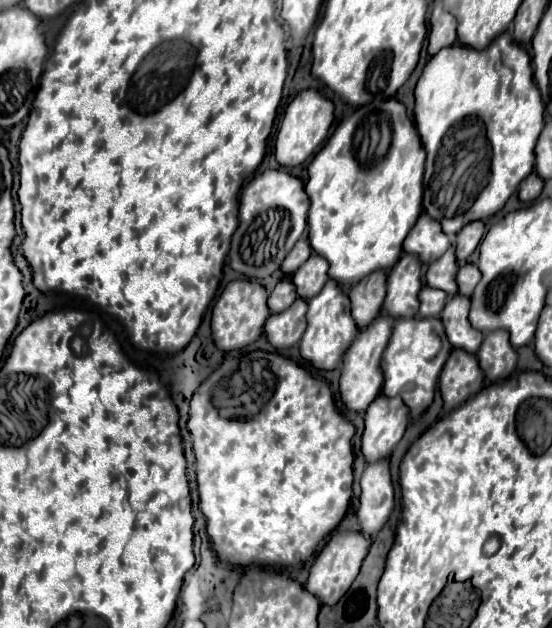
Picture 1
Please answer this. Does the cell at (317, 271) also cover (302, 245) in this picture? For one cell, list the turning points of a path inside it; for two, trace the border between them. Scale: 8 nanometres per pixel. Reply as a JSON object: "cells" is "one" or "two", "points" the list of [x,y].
{"cells":"two","points":[[289,276],[293,275],[293,272],[309,258],[312,252]]}

